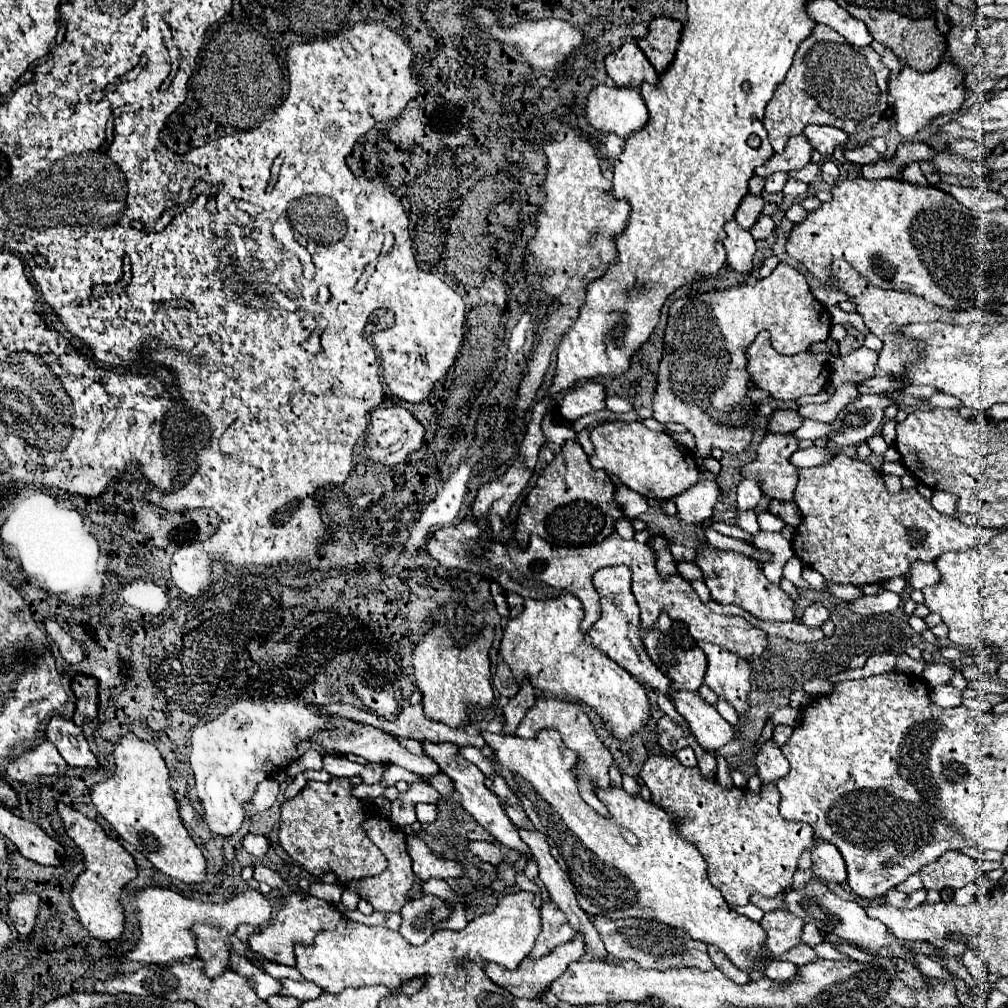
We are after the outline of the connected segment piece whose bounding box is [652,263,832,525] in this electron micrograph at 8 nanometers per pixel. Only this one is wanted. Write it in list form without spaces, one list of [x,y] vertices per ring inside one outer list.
[[[780,263],[770,277],[758,279],[756,283],[746,283],[740,287],[730,287],[724,291],[712,291],[712,293],[698,293],[692,297],[680,297],[670,305],[670,317],[666,325],[664,335],[664,357],[660,361],[658,369],[658,383],[652,399],[652,411],[654,419],[660,423],[682,423],[688,431],[696,437],[696,449],[694,454],[698,469],[700,469],[700,481],[696,486],[684,491],[680,497],[676,497],[676,517],[684,525],[696,525],[712,517],[714,505],[719,500],[720,490],[717,475],[711,474],[704,467],[702,459],[704,455],[710,455],[712,447],[720,447],[728,453],[742,453],[748,443],[752,441],[754,423],[758,419],[756,415],[756,403],[750,399],[748,391],[752,389],[752,379],[748,375],[748,357],[746,349],[756,339],[760,331],[770,331],[772,347],[778,353],[796,355],[806,351],[812,343],[826,341],[830,337],[830,313],[828,309],[814,299],[810,293],[810,287],[806,283],[806,277],[792,265]]]

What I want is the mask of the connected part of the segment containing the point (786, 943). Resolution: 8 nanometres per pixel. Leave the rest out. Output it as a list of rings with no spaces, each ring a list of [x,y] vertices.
[[[770,911],[762,917],[760,925],[766,929],[768,935],[766,949],[776,957],[800,943],[802,919],[798,919],[790,911]]]

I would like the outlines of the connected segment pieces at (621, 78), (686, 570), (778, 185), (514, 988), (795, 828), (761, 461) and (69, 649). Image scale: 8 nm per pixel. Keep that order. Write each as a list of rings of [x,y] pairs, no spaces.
[[[624,43],[618,53],[604,59],[608,75],[616,81],[618,87],[642,87],[642,83],[656,85],[658,73],[646,59],[644,51],[636,43]]]
[[[680,563],[678,565],[678,573],[688,579],[688,581],[704,581],[704,573],[698,565],[688,565],[688,563]]]
[[[779,171],[772,173],[770,177],[766,177],[766,191],[768,193],[778,193],[782,191],[782,187],[786,185],[786,182],[790,179],[787,172]]]
[[[576,937],[574,941],[556,947],[552,953],[544,955],[542,959],[524,959],[524,961],[520,963],[520,967],[514,969],[514,971],[508,971],[508,969],[498,967],[498,965],[494,965],[494,963],[488,963],[488,965],[484,967],[484,971],[486,971],[486,975],[488,975],[494,983],[502,985],[502,987],[508,989],[512,995],[516,995],[516,997],[528,997],[528,999],[540,999],[540,991],[544,991],[544,987],[548,987],[548,983],[552,983],[556,977],[560,977],[560,975],[568,969],[568,965],[570,965],[572,961],[578,961],[584,953],[586,953],[586,951],[584,951],[584,939],[582,939],[582,937]]]
[[[650,757],[642,765],[640,771],[642,781],[648,785],[652,793],[652,803],[660,809],[668,811],[674,817],[676,831],[682,839],[692,843],[708,863],[710,883],[722,891],[726,903],[730,907],[746,905],[752,893],[760,893],[764,897],[776,897],[778,893],[792,887],[792,875],[798,869],[800,855],[814,845],[814,831],[806,823],[792,823],[780,817],[778,803],[780,793],[776,785],[762,785],[760,793],[752,793],[750,789],[724,789],[716,781],[704,779],[698,767],[684,767],[676,757]]]
[[[768,433],[756,451],[756,459],[740,467],[740,475],[742,479],[754,479],[760,485],[762,495],[766,495],[768,499],[776,499],[780,503],[792,501],[796,479],[798,479],[798,467],[792,467],[790,463],[790,457],[794,451],[798,451],[798,439],[794,433],[788,433],[788,435]]]
[[[46,619],[46,621],[44,621],[44,627],[46,627],[48,635],[54,639],[54,643],[58,645],[62,657],[64,657],[68,663],[80,663],[80,661],[84,659],[84,649],[82,649],[66,631],[62,631],[62,627],[60,627],[56,621]]]

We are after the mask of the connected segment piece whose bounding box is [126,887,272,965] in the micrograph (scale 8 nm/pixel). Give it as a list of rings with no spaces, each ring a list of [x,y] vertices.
[[[146,887],[136,893],[136,905],[140,911],[140,929],[142,937],[138,945],[126,955],[128,961],[142,961],[142,963],[178,963],[184,957],[194,957],[198,953],[196,949],[196,935],[192,933],[192,927],[198,923],[216,927],[226,933],[236,933],[242,923],[252,927],[262,927],[272,917],[272,903],[254,889],[248,889],[236,897],[232,897],[228,903],[202,903],[190,897],[184,897],[180,893],[174,893],[170,889],[160,887]]]

